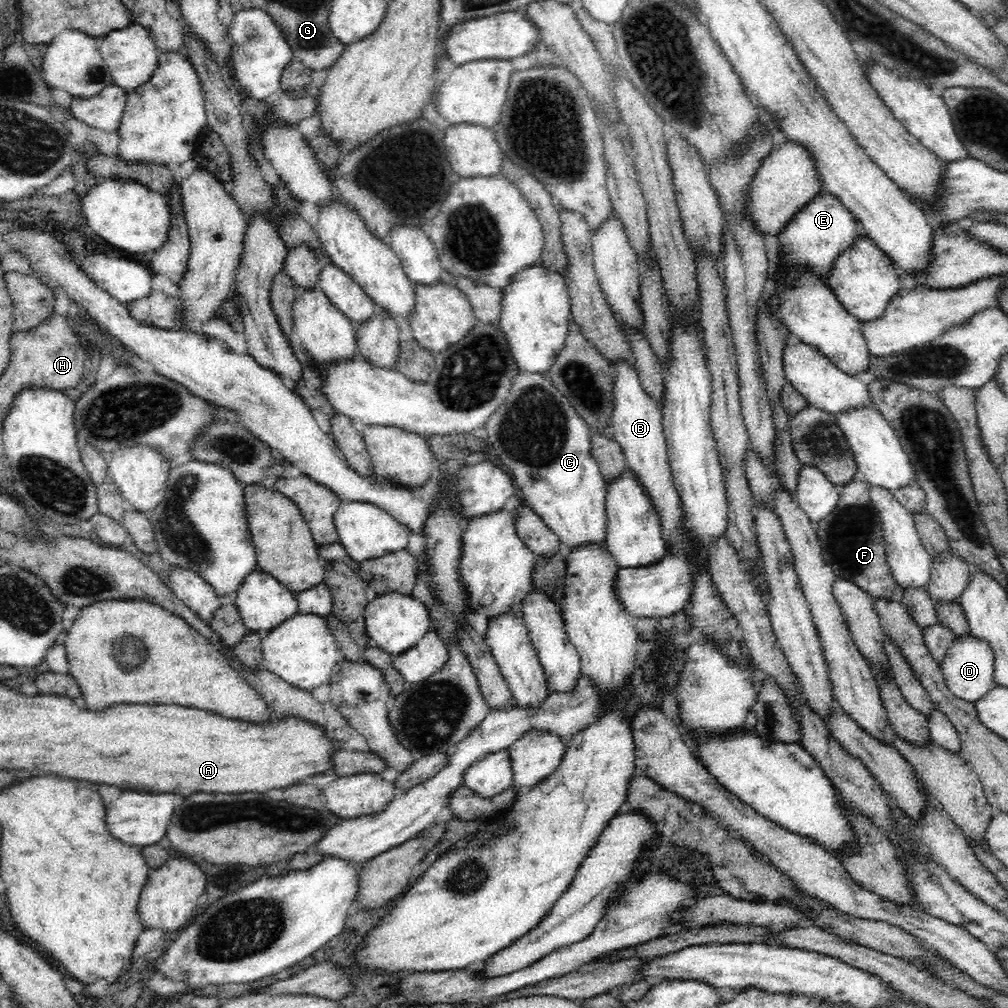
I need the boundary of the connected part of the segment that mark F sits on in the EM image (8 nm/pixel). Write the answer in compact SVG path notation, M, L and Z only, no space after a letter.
M856 479L842 486L836 508L815 525L819 544L837 578L846 577L854 581L872 597L901 602L903 590L891 575L885 552L883 524L870 498L868 486L867 482Z

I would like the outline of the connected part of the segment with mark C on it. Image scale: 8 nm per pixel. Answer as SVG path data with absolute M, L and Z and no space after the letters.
M524 372L517 374L513 378L513 385L505 404L502 404L492 414L492 417L487 420L483 429L488 431L488 442L492 444L492 448L496 448L498 460L509 468L509 473L512 475L513 480L520 486L520 490L522 490L524 495L524 502L533 508L533 511L542 518L543 523L560 539L562 554L588 547L588 544L604 544L607 538L607 505L605 504L607 499L607 482L604 480L602 472L600 472L598 463L591 455L591 438L588 426L585 426L584 419L577 415L576 408L573 408L573 405L565 398L564 393L561 393L556 388L556 385L552 383L546 374L536 375Z

